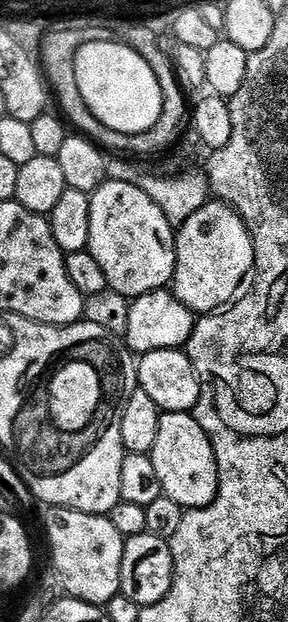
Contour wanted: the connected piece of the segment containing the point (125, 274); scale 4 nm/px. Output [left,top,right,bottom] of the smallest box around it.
[87,178,176,298]

